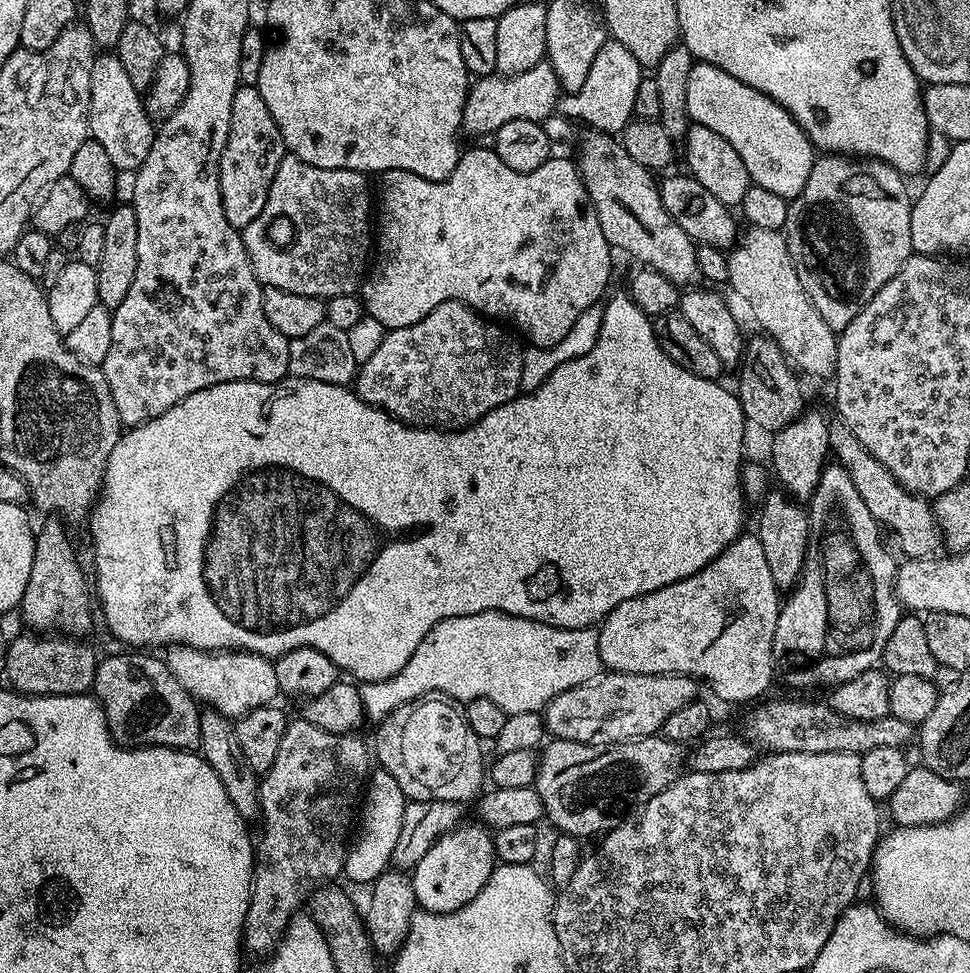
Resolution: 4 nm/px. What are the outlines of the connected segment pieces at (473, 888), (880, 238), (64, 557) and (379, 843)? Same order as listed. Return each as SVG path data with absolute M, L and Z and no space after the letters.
M479 822L461 823L430 846L426 858L411 873L417 905L426 912L453 912L470 902L486 886L498 863L493 833Z
M824 154L814 162L810 178L806 178L806 186L802 186L802 194L788 205L783 231L794 270L798 270L798 282L802 282L802 290L806 290L810 302L814 302L814 310L822 314L822 322L834 333L850 326L866 302L870 302L913 255L910 218L914 200L911 195L908 197L904 180L901 173L880 160Z
M54 516L49 517L48 519L45 519L45 520L48 520L48 521L46 521L41 526L41 528L39 525L37 532L35 533L35 538L36 538L35 554L34 554L34 558L32 559L30 578L27 579L26 590L23 591L23 598L21 600L20 614L23 614L27 624L33 627L33 628L31 628L33 631L52 632L55 630L59 630L59 631L62 631L65 635L70 635L74 638L82 638L82 637L85 637L86 635L89 635L88 632L91 630L92 624L94 622L94 620L92 618L92 608L93 608L93 612L94 612L94 606L93 606L93 603L92 603L92 606L90 604L90 598L92 599L92 592L90 589L90 584L89 584L89 581L87 584L86 578L82 572L82 568L72 550L72 544L71 544L71 542L68 538L68 534L64 528L64 527L66 527L65 523L61 519L58 519L57 517L54 517Z
M377 767L375 771L369 775L366 781L366 787L362 792L362 807L358 812L358 828L360 824L360 833L355 833L354 839L351 841L348 853L344 859L343 879L353 880L356 884L371 885L373 880L377 880L382 873L389 871L392 855L394 854L394 845L398 842L398 833L402 830L402 814L406 797L403 790L398 786L398 782L394 782L394 778L385 770L385 768Z

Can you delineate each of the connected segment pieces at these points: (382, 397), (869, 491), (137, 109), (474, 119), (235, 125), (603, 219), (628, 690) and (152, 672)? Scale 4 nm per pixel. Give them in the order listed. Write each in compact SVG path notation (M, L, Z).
M456 300L442 302L442 306L430 310L430 314L426 314L426 318L414 322L414 326L402 326L401 328L393 328L385 331L378 350L374 350L374 354L370 354L370 358L366 358L366 362L359 365L354 381L354 391L356 391L367 404L381 408L384 412L390 413L390 415L396 417L398 420L403 420L406 424L427 426L441 430L467 428L468 425L473 424L475 420L481 420L483 416L490 414L490 410L494 410L498 406L502 406L506 402L513 400L516 396L521 395L520 379L522 378L524 352L522 348L519 348L500 328L503 327L501 327L499 323L481 316L480 313L475 312L475 310L468 307L467 304L460 304Z
M832 418L828 421L828 447L835 463L840 464L850 474L850 482L854 482L858 494L862 497L862 502L866 502L866 510L876 519L877 524L888 528L896 535L896 540L900 543L900 548L908 558L928 558L932 552L942 544L942 533L936 515L932 513L931 503L923 496L915 496L913 492L907 492L902 485L854 438L854 430L846 426L846 422L839 418Z
M114 54L97 55L90 70L90 106L88 107L88 131L91 139L98 142L114 162L117 173L135 173L146 162L150 146L154 142L157 129L154 121L146 114L142 93L130 82L122 62Z
M547 62L530 66L530 70L513 76L493 74L479 77L469 87L464 103L463 131L472 136L491 137L499 128L506 126L506 122L514 122L518 118L543 122L557 111L556 103L559 102L560 96L562 100L560 82Z
M241 86L234 94L234 106L230 106L230 134L220 159L220 193L222 210L226 210L226 222L242 230L262 214L266 198L270 194L270 182L278 174L278 166L286 154L284 139L266 107L262 94L254 86Z
M595 130L580 144L580 177L598 214L602 234L613 249L633 256L637 265L666 274L677 286L692 286L701 279L696 265L696 249L691 238L674 222L662 204L658 180L647 168L638 166L615 135Z
M601 671L590 682L566 690L555 696L542 709L542 723L558 740L577 740L583 744L610 744L621 740L636 740L639 736L655 736L663 729L666 718L698 699L698 681L695 676L674 674L630 674L629 672Z
M121 650L116 655L105 655L96 665L91 691L104 707L112 739L121 746L199 749L201 709L197 701L185 690L182 682L178 682L178 678L170 674L170 670L159 655L147 656L148 654L144 650Z

